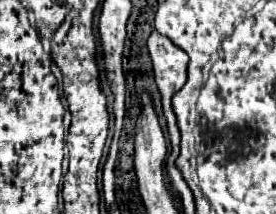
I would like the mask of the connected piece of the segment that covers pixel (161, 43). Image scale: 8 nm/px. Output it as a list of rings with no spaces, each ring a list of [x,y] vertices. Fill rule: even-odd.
[[[153,31],[149,35],[147,49],[149,49],[149,55],[151,55],[151,63],[153,63],[155,83],[161,91],[165,119],[173,119],[173,123],[167,123],[171,151],[173,151],[173,147],[177,147],[177,151],[179,151],[181,135],[179,135],[177,119],[175,119],[175,113],[173,113],[173,107],[171,107],[171,99],[185,85],[189,57],[185,55],[185,51],[181,51],[177,45],[173,45],[171,39],[167,39],[165,35],[157,35],[157,31]]]

